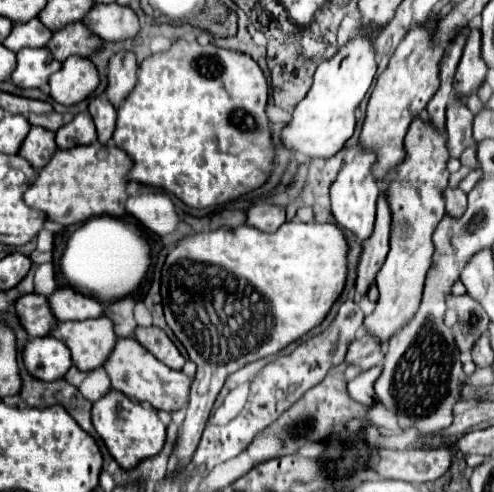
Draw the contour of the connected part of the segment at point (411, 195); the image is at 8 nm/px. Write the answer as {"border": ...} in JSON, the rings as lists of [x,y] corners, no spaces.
{"border":[[[418,114],[406,134],[404,150],[404,160],[386,174],[388,188],[384,188],[384,192],[386,196],[390,196],[392,212],[390,252],[376,276],[376,286],[380,290],[376,310],[374,314],[364,318],[368,332],[378,336],[382,342],[388,342],[388,338],[396,334],[410,320],[410,316],[416,314],[422,300],[422,288],[432,266],[432,234],[446,214],[446,206],[442,200],[442,190],[446,190],[450,176],[446,168],[450,158],[446,148],[446,134],[442,132],[442,136],[438,136],[438,132],[434,132],[434,128],[426,124],[426,114]]]}

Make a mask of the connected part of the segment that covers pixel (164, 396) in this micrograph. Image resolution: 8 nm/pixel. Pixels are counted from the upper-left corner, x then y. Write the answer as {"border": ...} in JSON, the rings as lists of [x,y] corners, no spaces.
{"border":[[[132,336],[130,338],[118,338],[118,344],[114,346],[114,352],[110,354],[110,360],[102,364],[102,368],[108,372],[112,380],[112,388],[128,396],[130,400],[150,404],[156,410],[164,412],[176,412],[186,406],[186,398],[190,392],[190,378],[182,372],[166,368],[160,360],[156,360],[146,348],[142,348]]]}

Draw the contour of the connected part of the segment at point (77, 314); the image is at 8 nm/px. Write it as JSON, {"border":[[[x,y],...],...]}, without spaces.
{"border":[[[58,288],[54,294],[48,296],[50,310],[58,320],[86,320],[102,316],[102,304],[94,298],[82,296],[72,288]]]}

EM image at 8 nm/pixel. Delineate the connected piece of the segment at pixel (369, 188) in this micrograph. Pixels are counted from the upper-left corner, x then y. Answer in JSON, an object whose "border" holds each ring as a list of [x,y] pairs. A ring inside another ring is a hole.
{"border":[[[358,148],[352,162],[344,164],[338,172],[334,184],[330,186],[330,200],[332,200],[332,214],[336,216],[336,224],[356,232],[360,240],[366,240],[372,234],[374,228],[374,216],[376,216],[376,200],[380,196],[380,188],[374,180],[372,166],[376,164],[376,154],[366,148]]]}

